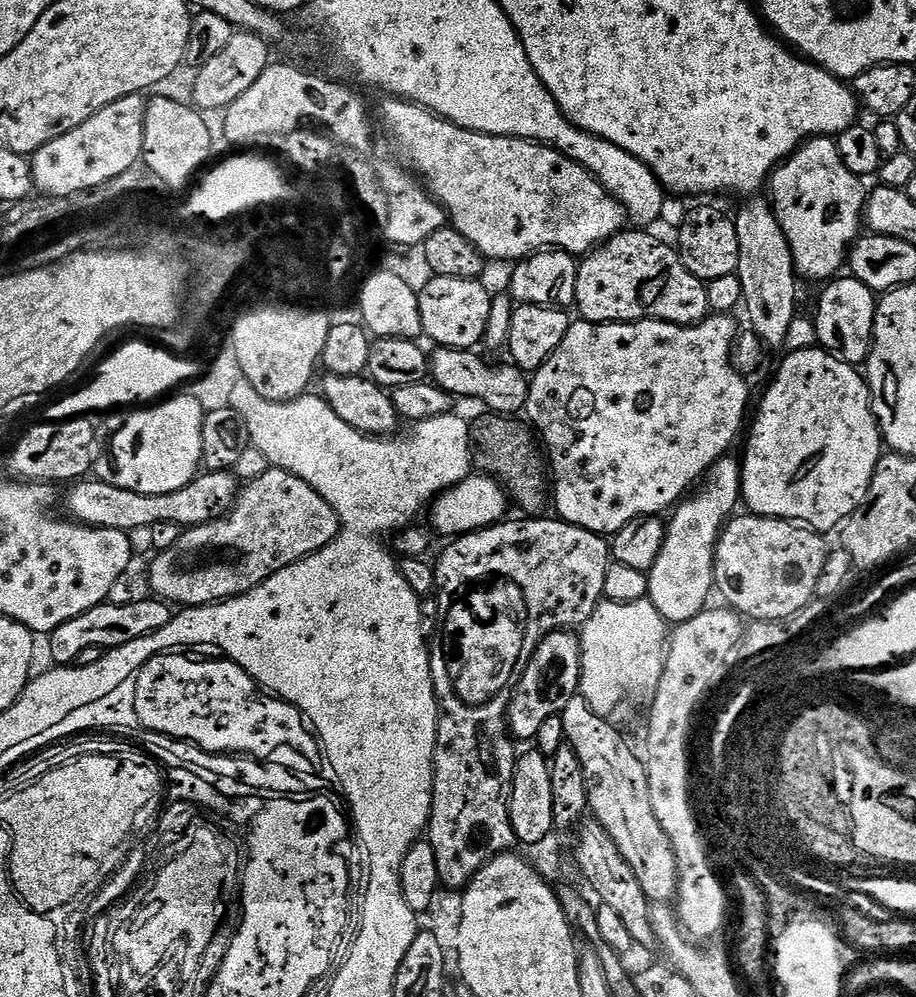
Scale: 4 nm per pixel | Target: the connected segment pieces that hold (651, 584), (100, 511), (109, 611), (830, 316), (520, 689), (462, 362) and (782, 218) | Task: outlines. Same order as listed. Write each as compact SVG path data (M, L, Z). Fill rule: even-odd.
M731 456L720 457L708 468L703 482L697 487L697 494L685 497L674 509L671 520L667 521L666 538L663 540L662 551L658 554L658 559L648 573L648 599L653 606L659 610L667 623L678 625L690 618L694 618L702 612L707 605L709 594L713 593L715 580L713 578L713 558L715 556L716 543L723 531L727 520L735 513L734 509L739 506L741 493L741 463Z
M232 470L222 472L201 471L196 479L182 486L182 490L174 490L174 494L138 494L134 490L122 490L122 486L107 484L99 478L84 478L73 483L68 492L68 508L77 521L90 524L94 528L109 528L129 534L135 533L135 528L148 530L156 523L172 522L179 524L184 530L197 528L200 524L209 524L211 520L217 520L232 509L233 503L238 495L236 488L236 475Z
M159 598L147 599L132 600L129 604L105 602L86 610L86 614L74 618L70 622L62 622L50 634L49 640L52 641L49 642L48 648L52 651L53 658L56 659L53 661L60 666L75 665L78 654L82 650L91 647L100 647L103 650L117 648L126 642L134 642L138 638L158 630L167 620L172 619L173 609L165 601Z
M844 275L829 279L821 287L825 288L821 290L820 301L816 304L815 343L833 356L839 356L847 364L860 366L867 361L868 354L872 351L878 296L855 276Z
M557 630L539 637L512 692L508 707L508 730L517 741L535 741L538 730L550 718L563 712L566 702L580 691L580 636L572 630Z
M437 347L435 351L430 356L430 376L436 387L443 388L449 396L481 400L485 409L499 412L501 416L516 416L527 409L530 376L515 364L505 362L495 368L479 356L479 351L467 348Z
M818 136L804 141L783 164L776 167L770 177L770 203L786 234L786 242L792 251L792 261L801 277L809 276L812 280L824 282L835 277L841 271L840 267L845 267L848 253L861 235L862 221L865 219L864 184L861 177L846 170L842 154L838 154L836 141L830 136Z

